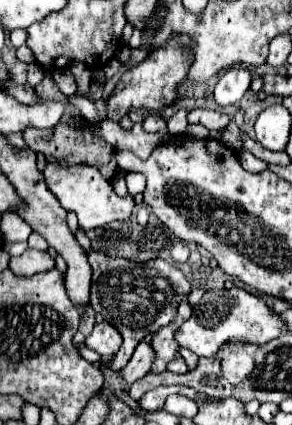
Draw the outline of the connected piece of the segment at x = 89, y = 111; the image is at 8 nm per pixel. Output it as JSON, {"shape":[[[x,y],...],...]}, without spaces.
{"shape":[[[69,97],[69,103],[73,103],[73,105],[77,105],[79,107],[79,111],[83,113],[83,117],[87,119],[87,121],[91,121],[91,123],[99,123],[101,121],[101,117],[99,117],[99,111],[95,109],[95,105],[91,103],[91,101],[87,101],[87,99],[83,99],[83,97]]]}

